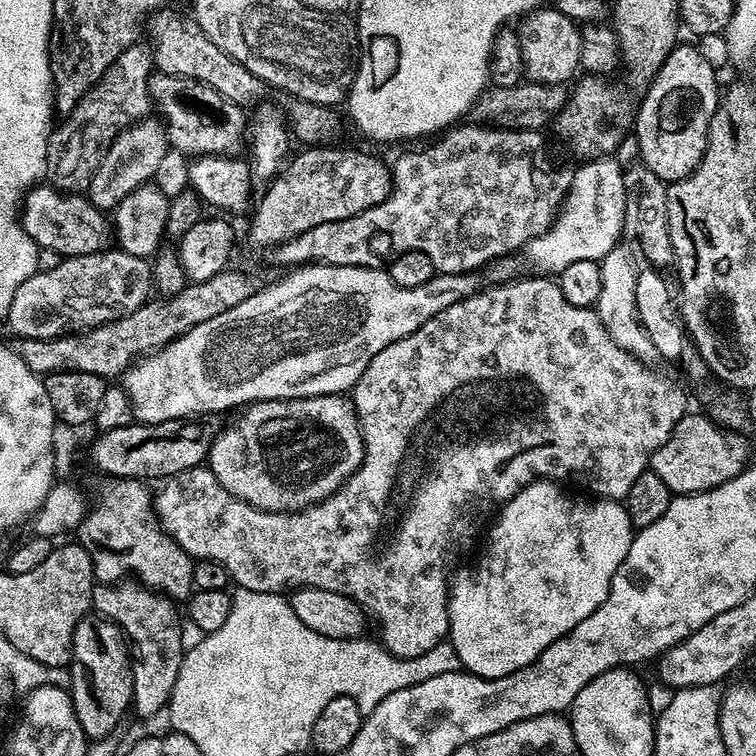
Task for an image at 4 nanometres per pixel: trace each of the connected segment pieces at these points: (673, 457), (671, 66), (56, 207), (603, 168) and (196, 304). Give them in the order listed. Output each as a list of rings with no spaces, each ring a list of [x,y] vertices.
[[[686,414],[674,426],[670,438],[658,446],[650,457],[650,470],[666,482],[666,486],[674,494],[691,494],[705,492],[711,488],[722,486],[722,482],[730,482],[749,467],[748,444],[741,433],[736,430],[725,430],[712,419],[711,415],[692,416]]]
[[[677,43],[670,50],[666,62],[656,71],[656,77],[648,81],[647,88],[643,89],[640,100],[640,109],[634,112],[634,136],[636,144],[640,147],[639,163],[650,166],[658,178],[665,182],[681,180],[692,173],[702,160],[706,150],[710,122],[716,113],[716,107],[722,99],[722,84],[716,81],[716,68],[692,44]]]
[[[51,186],[28,189],[19,209],[18,219],[20,226],[26,230],[26,234],[30,234],[30,238],[34,238],[39,248],[56,250],[63,258],[103,252],[114,236],[109,217],[94,207],[87,195],[61,192]]]
[[[601,156],[598,160],[590,160],[579,165],[580,169],[572,172],[572,185],[568,188],[568,196],[564,199],[560,212],[551,226],[541,236],[535,236],[526,246],[528,264],[537,268],[540,274],[558,274],[570,266],[570,262],[601,261],[612,248],[621,243],[624,231],[624,215],[626,214],[626,186],[624,185],[624,168],[612,156]]]
[[[235,266],[214,274],[214,278],[190,282],[178,294],[167,298],[152,298],[138,310],[120,319],[102,323],[82,332],[68,333],[58,339],[26,339],[15,341],[14,351],[27,364],[27,368],[39,376],[52,372],[82,372],[98,374],[105,378],[119,377],[126,372],[132,361],[141,354],[151,354],[172,340],[226,310],[234,310],[238,302],[246,302],[266,286],[260,276],[243,276]]]

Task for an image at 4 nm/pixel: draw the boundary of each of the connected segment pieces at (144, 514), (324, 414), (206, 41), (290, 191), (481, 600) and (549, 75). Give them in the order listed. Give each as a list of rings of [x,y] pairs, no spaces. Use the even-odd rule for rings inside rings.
[[[108,478],[103,481],[105,484],[101,486],[101,496],[91,501],[90,507],[84,514],[84,521],[80,524],[78,529],[78,542],[90,554],[92,559],[92,575],[99,583],[114,584],[123,581],[125,578],[135,578],[139,583],[143,584],[145,588],[151,588],[152,591],[161,593],[173,601],[184,602],[192,595],[194,585],[192,583],[192,568],[194,561],[191,556],[186,554],[186,550],[182,550],[182,546],[178,546],[178,542],[174,542],[170,536],[164,533],[163,528],[160,527],[160,521],[156,519],[156,510],[154,507],[154,496],[150,491],[148,493],[149,485],[143,480],[121,480],[119,478]]]
[[[343,395],[335,396],[311,396],[301,400],[258,400],[243,409],[240,417],[232,425],[221,427],[220,433],[212,439],[212,445],[208,451],[207,467],[212,469],[214,478],[222,482],[230,494],[234,494],[240,500],[244,500],[250,506],[267,512],[299,512],[309,504],[317,504],[319,500],[325,500],[330,494],[334,494],[344,485],[345,480],[355,472],[356,467],[364,460],[364,439],[360,433],[360,423],[356,421],[356,410],[352,406],[351,399]]]
[[[160,10],[151,17],[150,32],[154,45],[154,64],[157,69],[181,80],[196,80],[199,84],[210,86],[218,94],[222,94],[230,102],[241,106],[255,105],[265,99],[266,85],[259,80],[246,66],[242,66],[234,58],[230,58],[198,26],[198,22],[188,14],[180,12],[164,12]]]
[[[308,146],[291,157],[284,167],[276,173],[272,184],[264,192],[260,201],[254,204],[251,213],[252,225],[248,228],[248,240],[256,248],[275,249],[290,238],[310,230],[314,226],[322,226],[322,222],[338,222],[346,218],[354,218],[354,214],[362,214],[362,210],[370,210],[370,206],[378,206],[392,192],[393,169],[388,168],[376,156],[368,152],[355,152],[352,148],[336,148],[340,146]]]
[[[538,479],[533,484],[527,484],[518,494],[503,501],[501,508],[504,509],[501,510],[500,517],[497,518],[496,525],[493,526],[492,533],[488,536],[488,545],[485,546],[484,553],[477,558],[476,565],[473,568],[457,567],[451,577],[448,589],[447,639],[454,646],[454,650],[458,650],[461,665],[476,676],[493,680],[502,678],[506,674],[514,674],[514,670],[522,670],[526,666],[535,664],[542,650],[546,650],[546,646],[550,646],[558,638],[574,630],[574,626],[578,626],[582,618],[590,618],[590,614],[594,614],[594,610],[598,610],[598,606],[606,602],[614,574],[618,566],[622,566],[622,558],[626,558],[630,550],[634,529],[628,517],[628,509],[623,503],[596,498],[591,501],[593,504],[587,504],[584,500],[575,500],[574,497],[567,496],[560,488],[563,487],[557,481]]]
[[[541,6],[519,21],[518,31],[524,70],[529,81],[564,84],[577,75],[575,72],[580,68],[583,38],[576,21],[566,18],[566,14],[559,12],[555,6]]]

